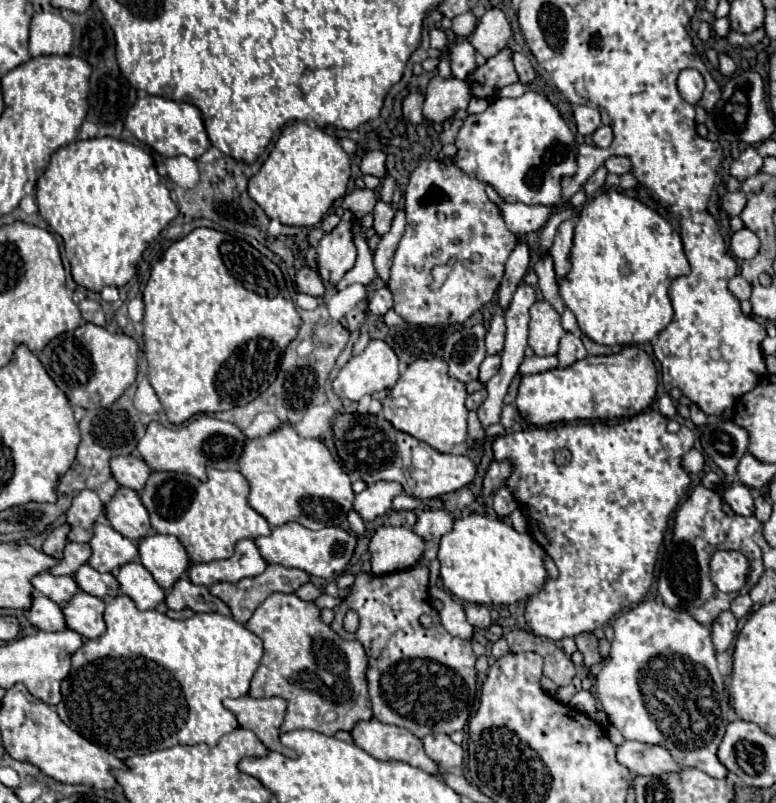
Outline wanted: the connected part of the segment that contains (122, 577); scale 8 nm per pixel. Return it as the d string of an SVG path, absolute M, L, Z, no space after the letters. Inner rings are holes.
M128 562L118 568L116 580L120 592L134 600L138 610L160 608L164 602L164 590L156 584L152 574L140 562Z

